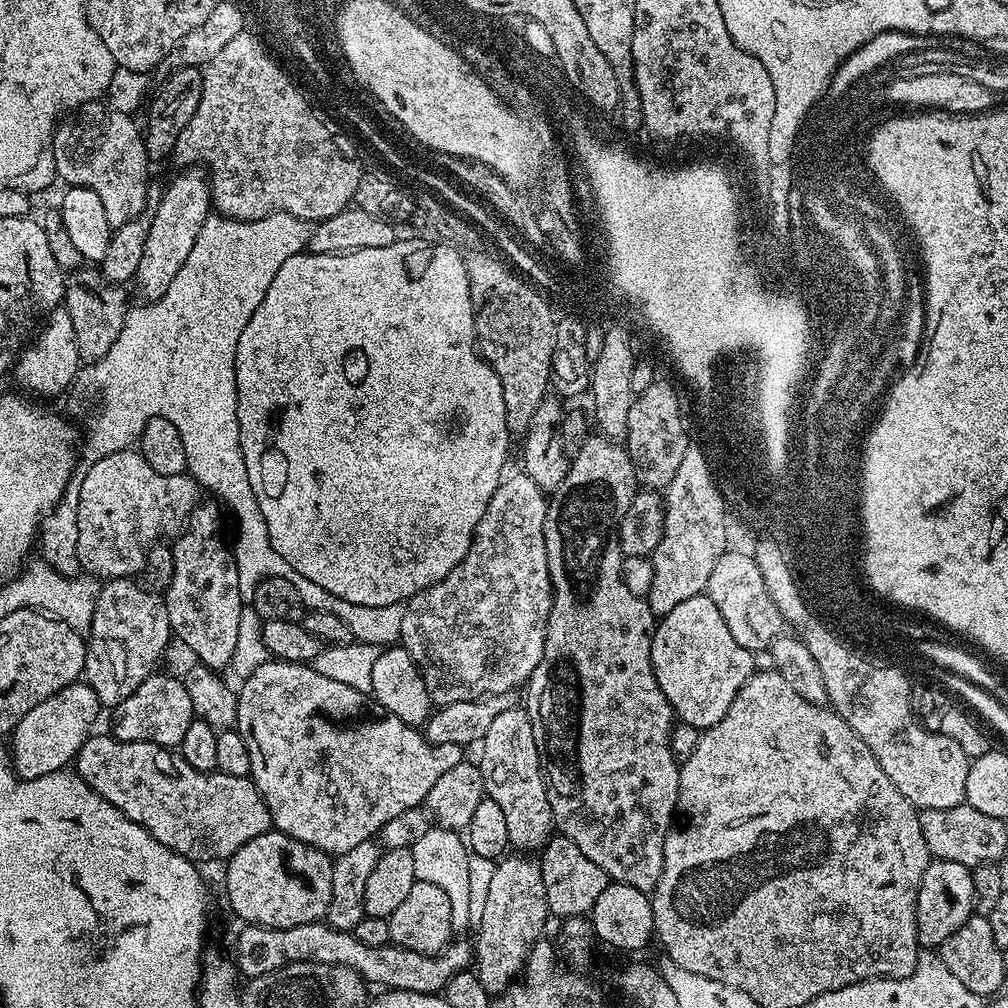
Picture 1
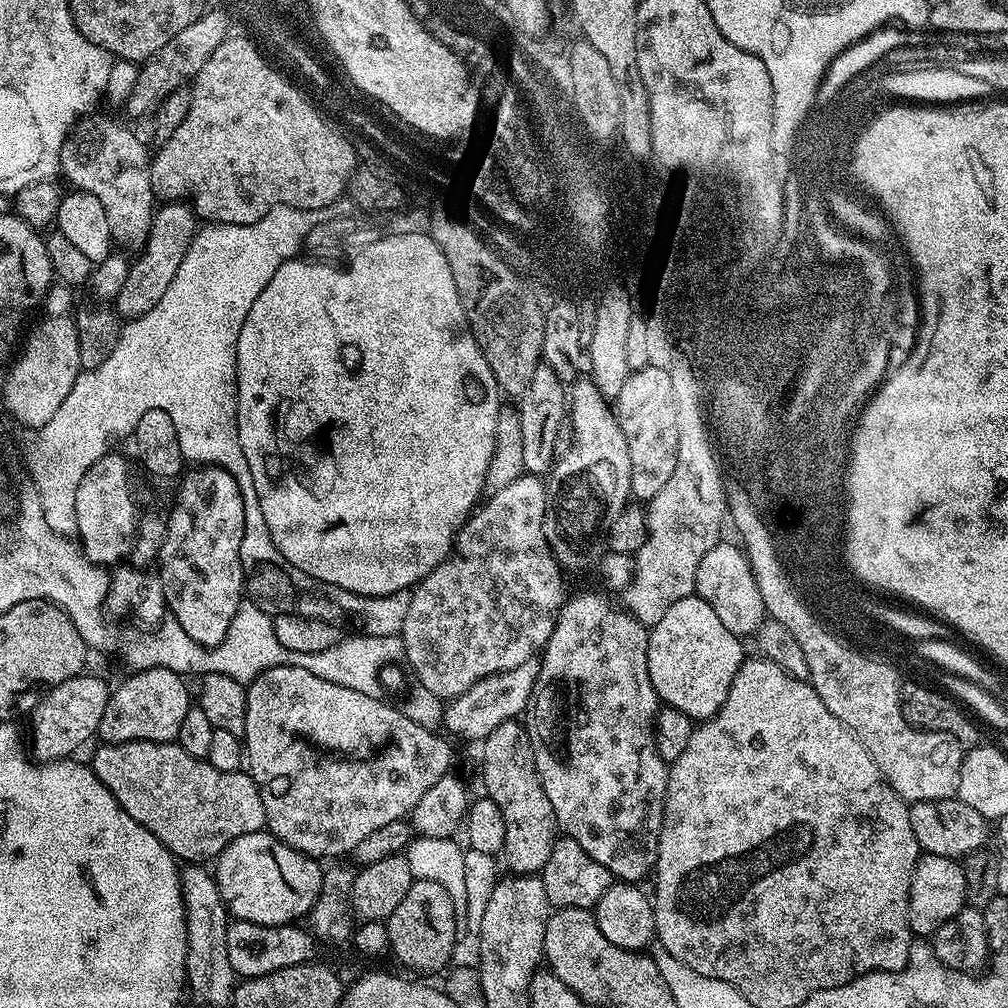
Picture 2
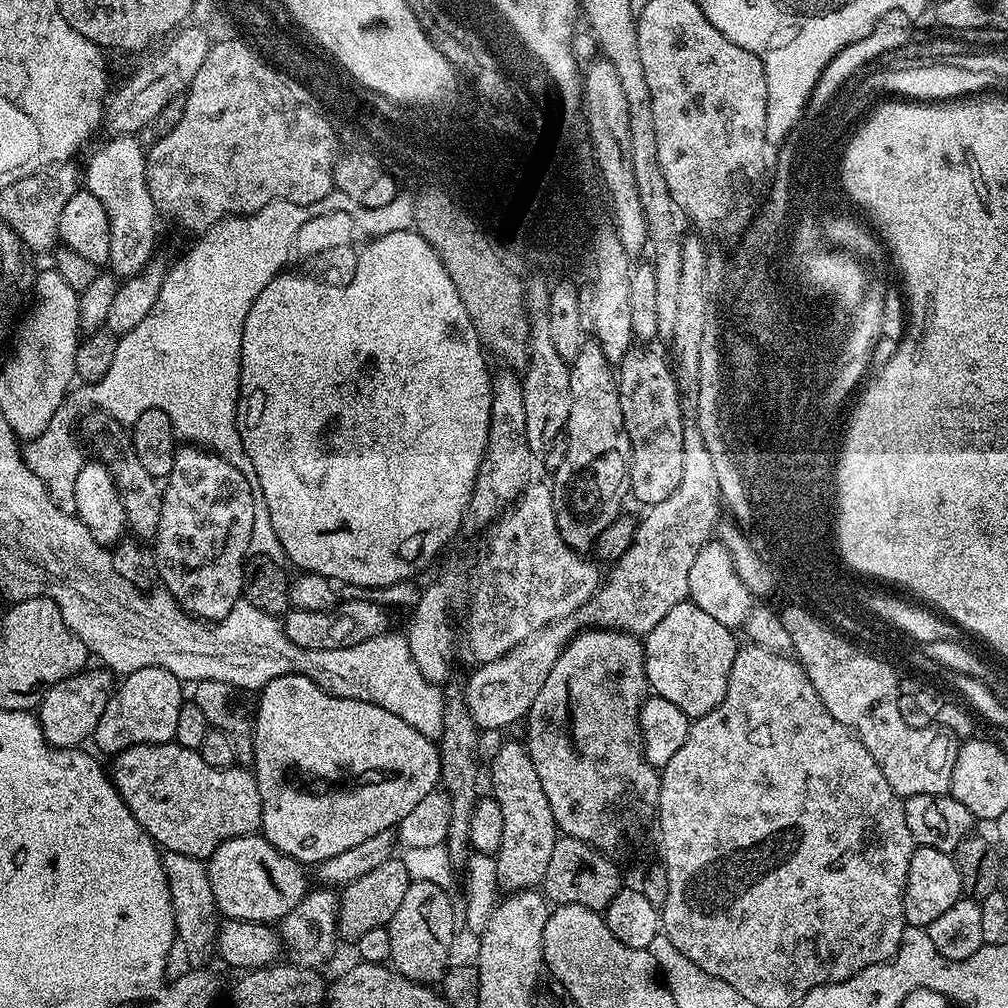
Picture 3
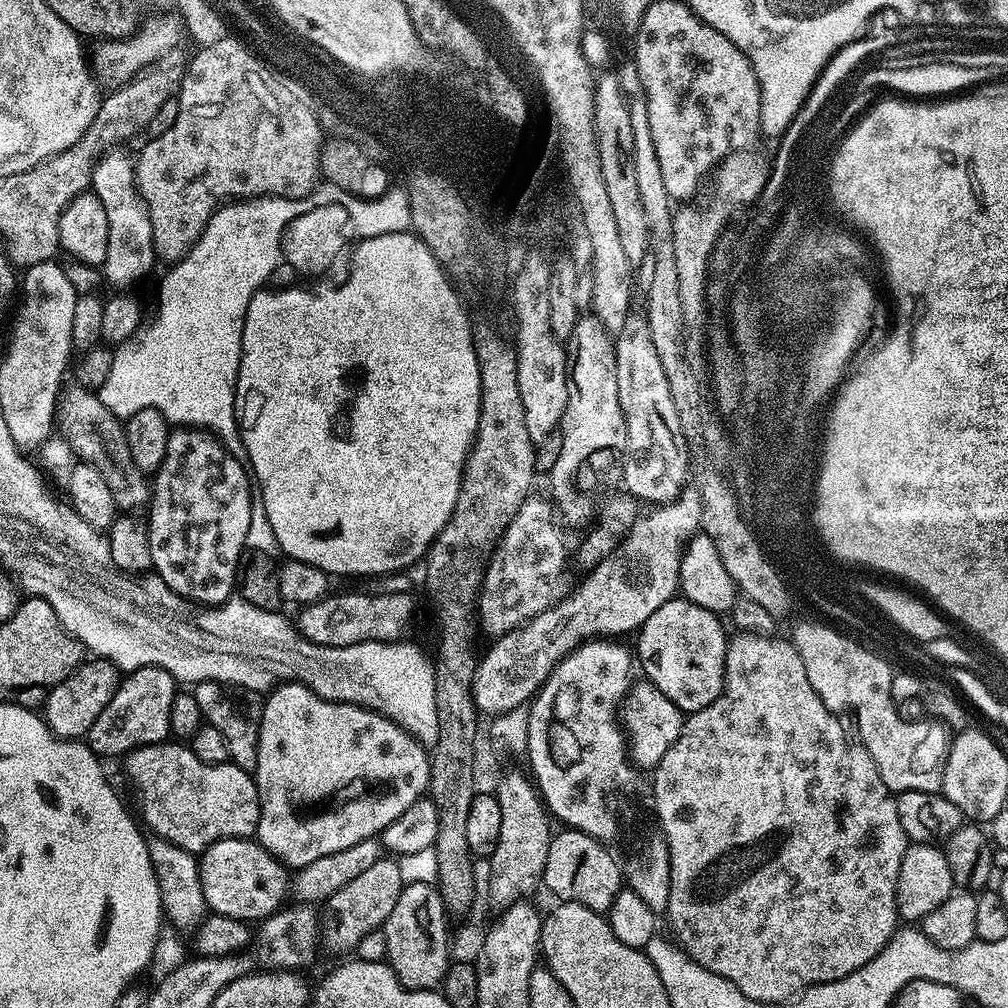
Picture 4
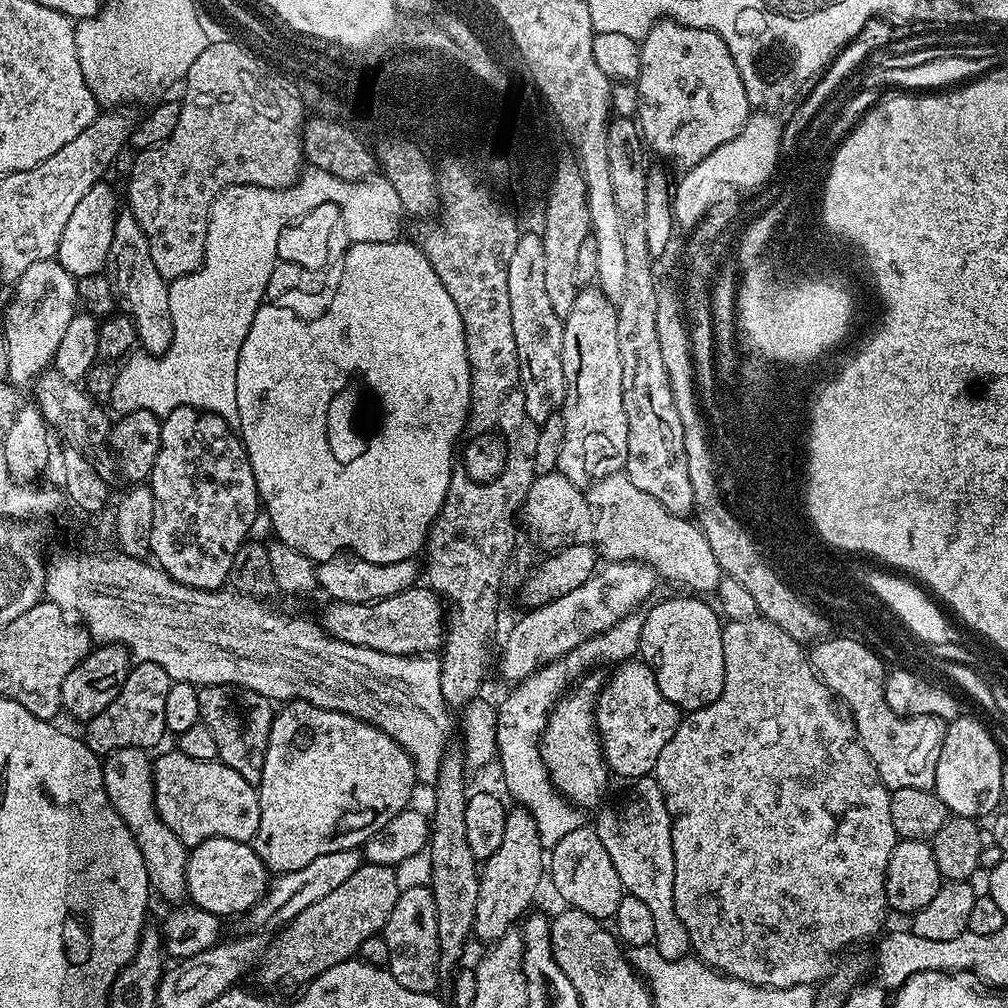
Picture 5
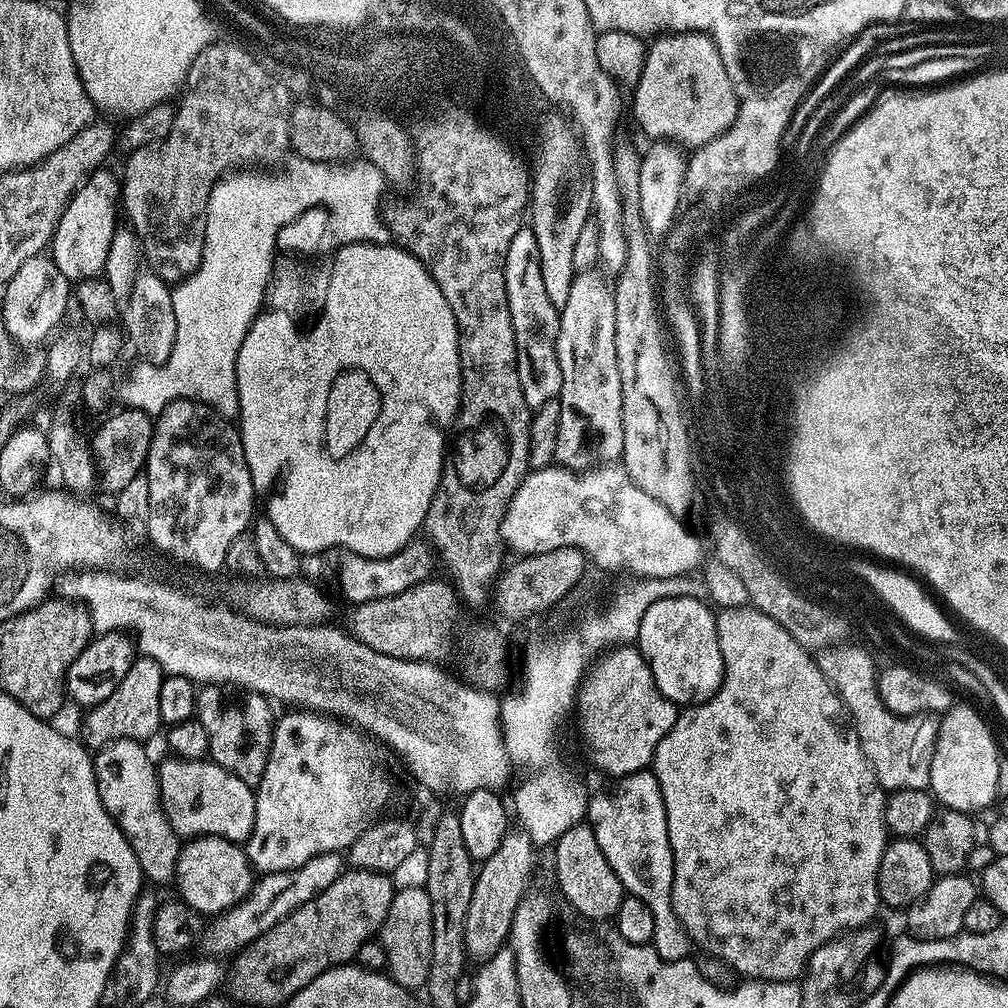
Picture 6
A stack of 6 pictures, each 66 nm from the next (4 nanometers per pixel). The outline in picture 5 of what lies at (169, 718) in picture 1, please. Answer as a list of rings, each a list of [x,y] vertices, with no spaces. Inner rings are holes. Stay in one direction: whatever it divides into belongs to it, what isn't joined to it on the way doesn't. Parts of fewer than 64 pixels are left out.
[[[141,660],[133,663],[128,672],[126,682],[122,682],[122,690],[118,690],[118,698],[102,710],[95,718],[87,721],[82,739],[91,752],[103,758],[109,752],[117,752],[123,748],[143,748],[152,750],[152,747],[166,736],[166,693],[170,690],[173,680],[168,677],[166,670],[154,662]]]

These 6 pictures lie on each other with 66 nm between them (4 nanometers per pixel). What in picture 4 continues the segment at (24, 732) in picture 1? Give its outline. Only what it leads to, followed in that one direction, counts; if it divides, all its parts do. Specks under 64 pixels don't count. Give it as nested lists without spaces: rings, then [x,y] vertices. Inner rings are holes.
[[[88,658],[80,667],[72,671],[58,687],[48,693],[48,699],[42,708],[42,715],[48,721],[53,734],[65,738],[87,737],[90,726],[102,714],[102,710],[114,698],[122,679],[119,668],[110,660]]]

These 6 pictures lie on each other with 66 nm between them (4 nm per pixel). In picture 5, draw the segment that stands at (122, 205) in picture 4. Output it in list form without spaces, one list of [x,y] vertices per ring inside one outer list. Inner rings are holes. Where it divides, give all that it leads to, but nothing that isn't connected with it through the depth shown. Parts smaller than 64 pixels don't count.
[[[120,210],[116,213],[106,275],[112,281],[112,289],[123,315],[129,316],[134,322],[139,351],[149,354],[167,352],[174,338],[174,322],[170,318],[168,297],[169,281],[158,274],[158,266],[154,266],[154,258],[150,258],[150,246],[146,246],[146,234],[142,234],[142,226],[138,226],[130,211]]]

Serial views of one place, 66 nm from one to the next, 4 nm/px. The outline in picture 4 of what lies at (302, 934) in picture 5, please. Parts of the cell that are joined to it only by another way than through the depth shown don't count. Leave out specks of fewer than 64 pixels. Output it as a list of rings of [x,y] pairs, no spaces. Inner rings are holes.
[[[392,858],[374,862],[374,866],[358,874],[354,882],[346,882],[338,894],[324,901],[319,913],[319,943],[323,951],[325,948],[328,952],[355,953],[363,936],[383,929],[386,918],[390,918],[390,910],[394,910],[394,905],[398,903],[398,894],[402,894],[404,885],[397,861]]]

